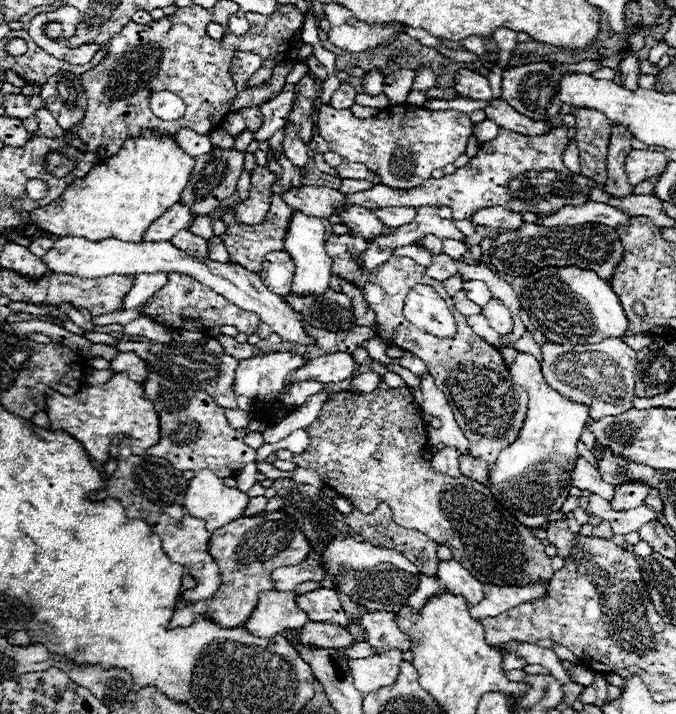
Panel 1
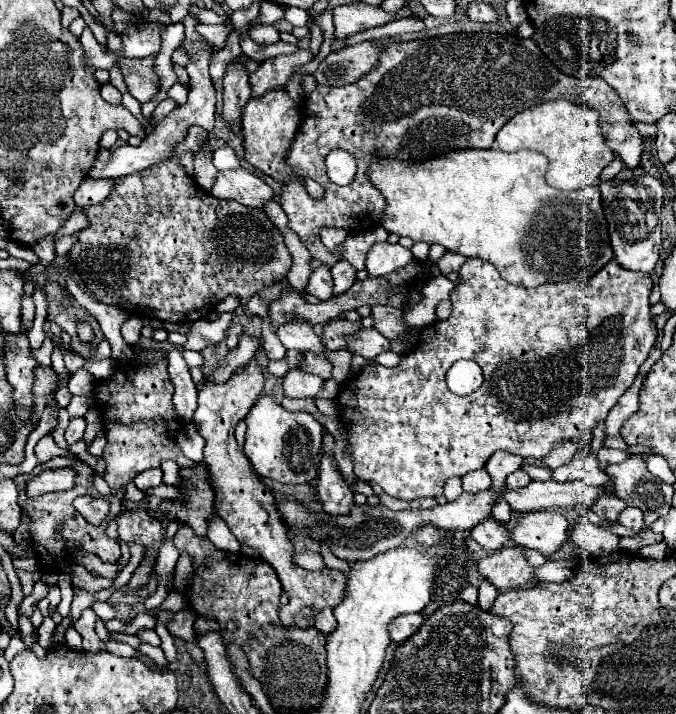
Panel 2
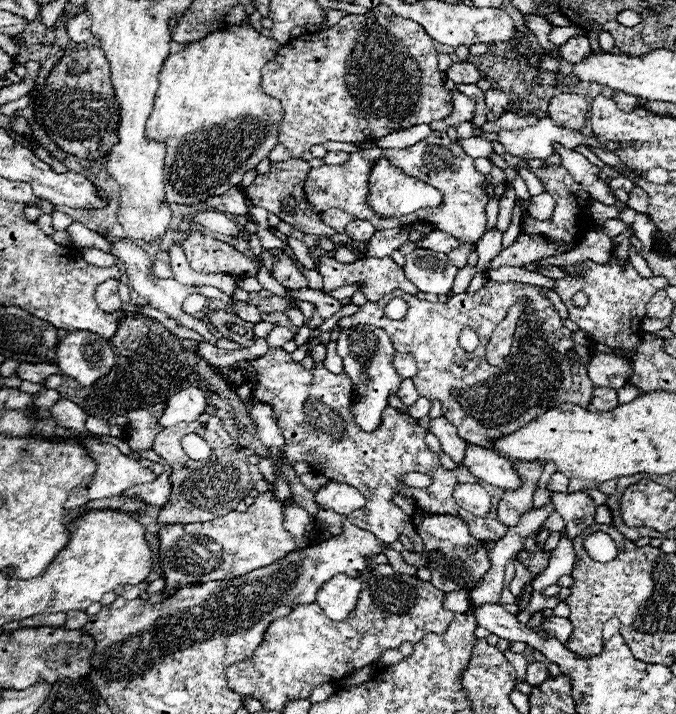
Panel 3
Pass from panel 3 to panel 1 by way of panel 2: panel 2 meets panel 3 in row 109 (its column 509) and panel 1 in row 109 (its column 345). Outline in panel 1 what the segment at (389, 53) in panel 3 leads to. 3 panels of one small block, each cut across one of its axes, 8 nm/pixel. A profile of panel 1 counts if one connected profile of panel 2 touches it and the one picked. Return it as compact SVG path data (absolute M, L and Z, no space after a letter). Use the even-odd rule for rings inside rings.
M322 104L316 124L332 152L340 154L348 162L364 164L384 186L396 190L422 186L430 178L432 170L452 164L466 150L474 128L468 114L456 110L424 110L410 104L388 106L368 120L354 118L348 108L336 110L330 104Z

